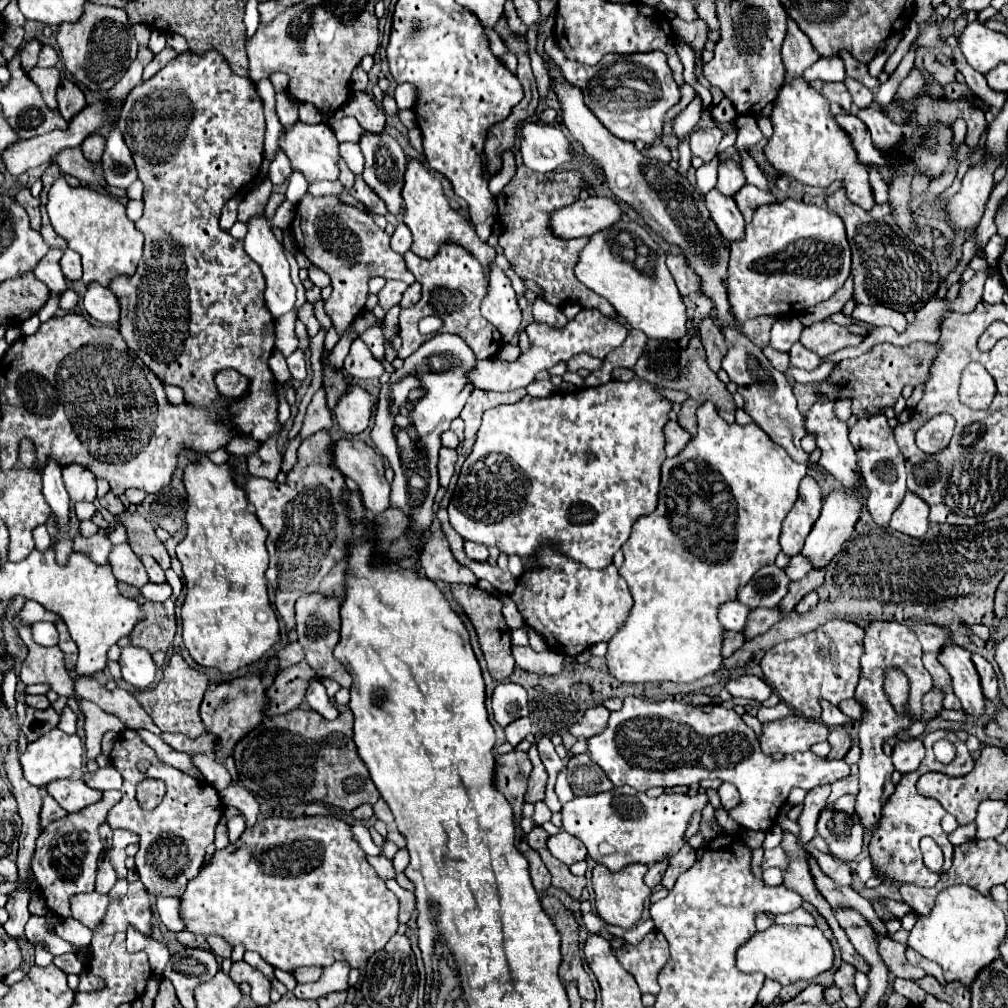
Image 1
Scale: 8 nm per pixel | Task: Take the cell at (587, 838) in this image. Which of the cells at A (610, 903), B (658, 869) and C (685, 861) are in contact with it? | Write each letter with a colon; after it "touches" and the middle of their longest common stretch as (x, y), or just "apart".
A: touches (622, 867)
B: touches (658, 861)
C: touches (676, 848)

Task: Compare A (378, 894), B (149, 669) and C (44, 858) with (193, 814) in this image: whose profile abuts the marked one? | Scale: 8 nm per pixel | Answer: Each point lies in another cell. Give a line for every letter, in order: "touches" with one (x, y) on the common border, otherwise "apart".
A: touches (191, 879)
B: apart
C: touches (114, 805)

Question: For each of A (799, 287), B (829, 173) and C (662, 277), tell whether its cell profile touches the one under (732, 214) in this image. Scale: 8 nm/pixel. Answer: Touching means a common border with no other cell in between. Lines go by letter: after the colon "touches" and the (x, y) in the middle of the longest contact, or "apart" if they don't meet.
A: touches (739, 238)
B: apart
C: apart

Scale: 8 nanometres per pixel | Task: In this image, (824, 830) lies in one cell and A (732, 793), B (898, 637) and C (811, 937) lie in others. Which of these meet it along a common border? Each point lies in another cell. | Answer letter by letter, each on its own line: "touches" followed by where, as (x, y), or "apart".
A: apart
B: touches (857, 814)
C: apart

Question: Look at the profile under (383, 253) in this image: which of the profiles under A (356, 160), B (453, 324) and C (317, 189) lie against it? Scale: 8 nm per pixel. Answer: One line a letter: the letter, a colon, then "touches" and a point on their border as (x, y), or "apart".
A: apart
B: touches (407, 268)
C: touches (322, 195)

